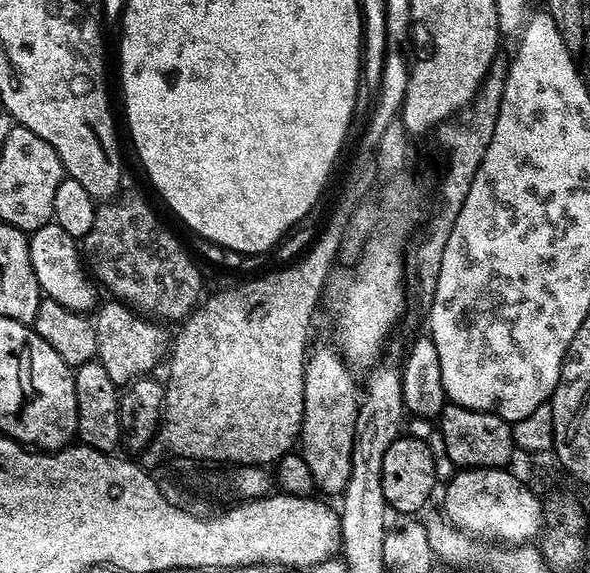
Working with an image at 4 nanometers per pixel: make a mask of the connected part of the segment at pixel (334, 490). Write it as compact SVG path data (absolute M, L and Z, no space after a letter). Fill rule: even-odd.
M314 348L306 359L304 417L299 445L304 462L312 472L314 486L334 497L344 492L350 478L351 451L360 405L359 385L353 376L348 362L334 348Z

